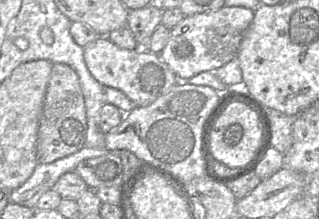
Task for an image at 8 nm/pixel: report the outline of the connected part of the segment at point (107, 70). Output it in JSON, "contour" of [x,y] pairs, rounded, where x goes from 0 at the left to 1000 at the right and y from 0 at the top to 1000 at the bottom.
{"contour":[[[313,164],[260,215],[263,279],[285,342],[326,397],[373,406],[423,484],[458,484],[558,379],[558,352],[502,265],[461,224],[389,224],[335,164]]]}

